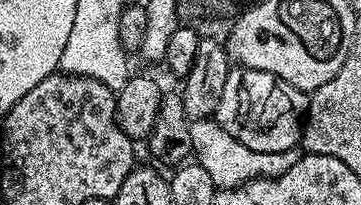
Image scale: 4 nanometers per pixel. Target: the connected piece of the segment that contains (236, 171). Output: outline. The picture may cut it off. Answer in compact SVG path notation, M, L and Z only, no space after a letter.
M214 119L191 120L190 130L192 131L193 160L200 167L204 167L204 171L208 171L208 176L218 189L234 189L238 185L246 185L250 181L259 181L262 177L284 175L284 171L288 171L288 167L292 167L292 163L296 163L300 156L297 148L288 151L272 151L271 153L268 151L252 151L252 147L244 147L244 143L240 143L240 139L232 139L232 135L228 135L228 131L224 131Z

